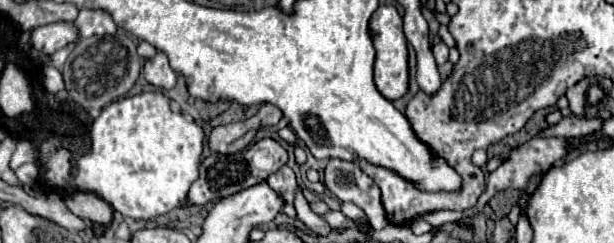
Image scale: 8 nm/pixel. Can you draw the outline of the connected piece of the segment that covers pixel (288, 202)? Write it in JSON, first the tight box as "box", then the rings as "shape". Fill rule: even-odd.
{"box":[267,165,297,218],"shape":[[[283,165],[277,173],[273,173],[273,175],[267,179],[267,183],[269,183],[271,187],[275,187],[275,191],[281,193],[285,201],[283,212],[289,217],[297,218],[297,213],[293,205],[297,181],[295,181],[295,173],[291,171],[291,167]]]}

